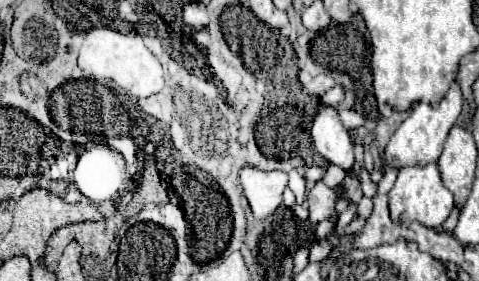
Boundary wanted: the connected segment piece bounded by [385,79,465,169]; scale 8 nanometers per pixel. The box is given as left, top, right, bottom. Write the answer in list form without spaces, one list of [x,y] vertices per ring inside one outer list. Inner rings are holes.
[[[455,79],[449,87],[449,91],[443,95],[443,99],[433,107],[431,103],[417,103],[411,109],[411,115],[401,123],[401,127],[395,131],[395,135],[391,137],[387,151],[385,151],[385,159],[387,159],[387,167],[405,167],[405,165],[419,165],[419,163],[429,163],[429,161],[437,161],[445,143],[445,137],[449,133],[449,129],[455,125],[457,117],[461,115],[463,109],[463,93],[459,87],[459,81]]]

